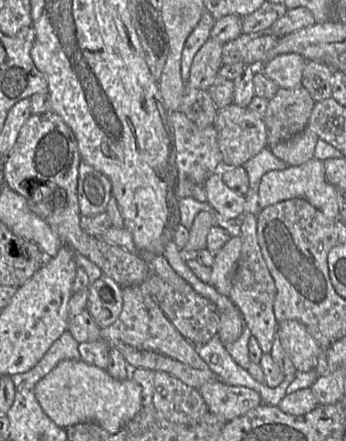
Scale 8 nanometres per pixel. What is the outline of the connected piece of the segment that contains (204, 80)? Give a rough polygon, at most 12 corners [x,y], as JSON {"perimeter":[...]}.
{"perimeter":[[211,37],[194,56],[188,83],[209,90],[223,44]]}

